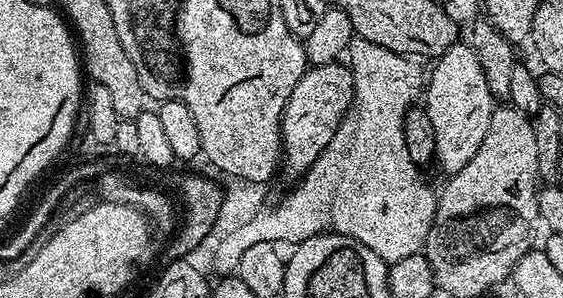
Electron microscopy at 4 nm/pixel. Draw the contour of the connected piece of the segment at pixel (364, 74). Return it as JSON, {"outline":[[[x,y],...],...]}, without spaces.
{"outline":[[[354,35],[349,40],[349,48],[347,50],[347,64],[349,69],[353,73],[353,103],[348,113],[345,114],[345,121],[339,127],[339,131],[335,131],[335,135],[331,139],[331,143],[323,151],[323,155],[319,155],[315,159],[315,163],[311,163],[309,170],[296,182],[297,185],[293,189],[293,193],[289,193],[282,199],[278,205],[270,204],[268,207],[261,208],[255,219],[251,220],[251,223],[244,225],[242,228],[236,229],[236,232],[232,232],[230,236],[225,236],[223,243],[220,244],[220,248],[217,248],[213,273],[218,278],[227,277],[236,274],[239,267],[239,259],[247,252],[247,247],[253,246],[260,241],[272,241],[274,243],[280,243],[282,246],[289,245],[288,247],[295,247],[299,243],[303,243],[307,239],[311,239],[316,233],[324,233],[332,230],[335,233],[342,233],[347,235],[351,239],[355,239],[359,243],[363,243],[367,247],[371,247],[371,251],[381,253],[383,247],[381,245],[409,245],[405,247],[413,247],[413,245],[422,240],[423,237],[423,221],[421,225],[420,217],[421,213],[426,215],[432,215],[437,211],[437,197],[424,185],[423,182],[417,178],[419,173],[419,166],[411,159],[411,155],[407,155],[407,139],[403,139],[403,119],[408,109],[414,108],[418,104],[417,96],[421,93],[421,69],[416,60],[412,56],[404,53],[396,53],[395,51],[387,51],[387,47],[379,47],[375,43],[371,43],[367,39]]]}

